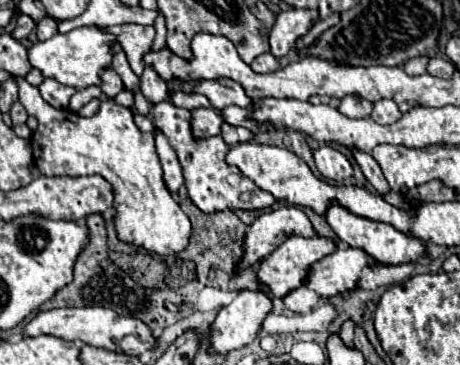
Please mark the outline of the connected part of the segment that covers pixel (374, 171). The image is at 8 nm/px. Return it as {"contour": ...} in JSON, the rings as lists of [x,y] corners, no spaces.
{"contour":[[[352,150],[352,154],[354,154],[356,162],[360,164],[360,168],[362,168],[364,176],[368,178],[368,182],[370,182],[382,196],[384,196],[386,192],[390,192],[390,186],[388,186],[384,174],[382,174],[378,162],[376,162],[370,154],[364,154],[364,152],[360,152],[360,150]]]}

